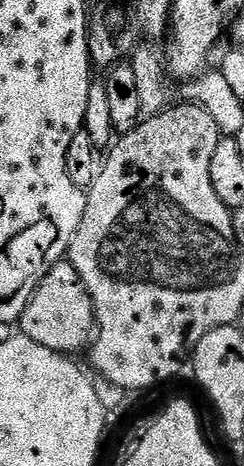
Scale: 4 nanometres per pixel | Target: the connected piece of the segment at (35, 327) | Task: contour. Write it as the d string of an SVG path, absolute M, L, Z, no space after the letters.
M68 259L58 261L50 274L42 278L38 290L34 290L26 310L20 315L18 328L23 336L38 342L38 346L61 354L76 354L72 352L80 352L83 348L85 351L91 345L96 330L96 311L78 270L74 270Z

